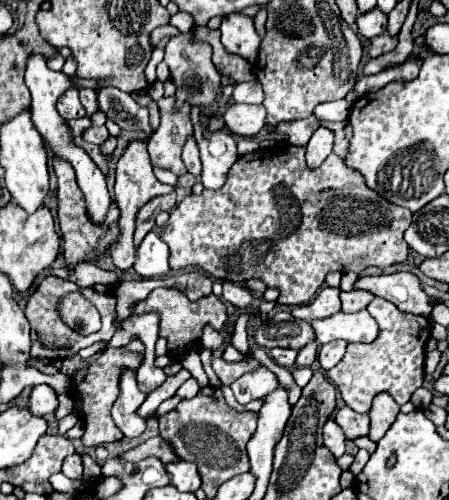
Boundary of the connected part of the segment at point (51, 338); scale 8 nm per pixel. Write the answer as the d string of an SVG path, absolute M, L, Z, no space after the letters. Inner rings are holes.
M52 275L44 277L44 281L38 285L38 291L28 299L26 309L24 309L26 319L28 319L30 327L32 327L32 333L30 333L30 335L32 335L30 355L32 355L32 357L42 357L42 359L70 359L70 357L78 355L80 349L86 348L88 345L96 343L96 341L106 341L106 311L112 311L112 295L100 293L100 291L96 291L96 289L92 289L92 287L84 287L84 289L82 289L75 283L58 279L58 277L52 277ZM75 291L82 291L82 295L84 295L86 299L90 299L94 307L98 307L98 311L100 311L100 315L102 315L102 329L100 329L100 333L94 333L94 335L89 336L80 335L78 331L70 329L63 321L60 321L60 317L56 315L56 305L58 305L58 301L60 301L64 295Z

